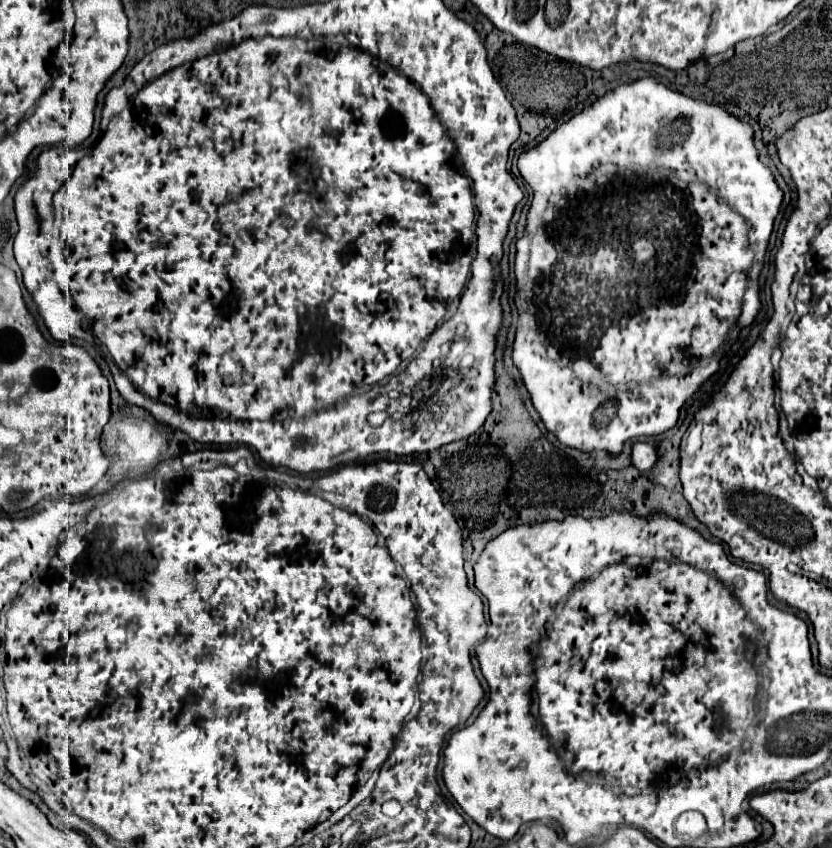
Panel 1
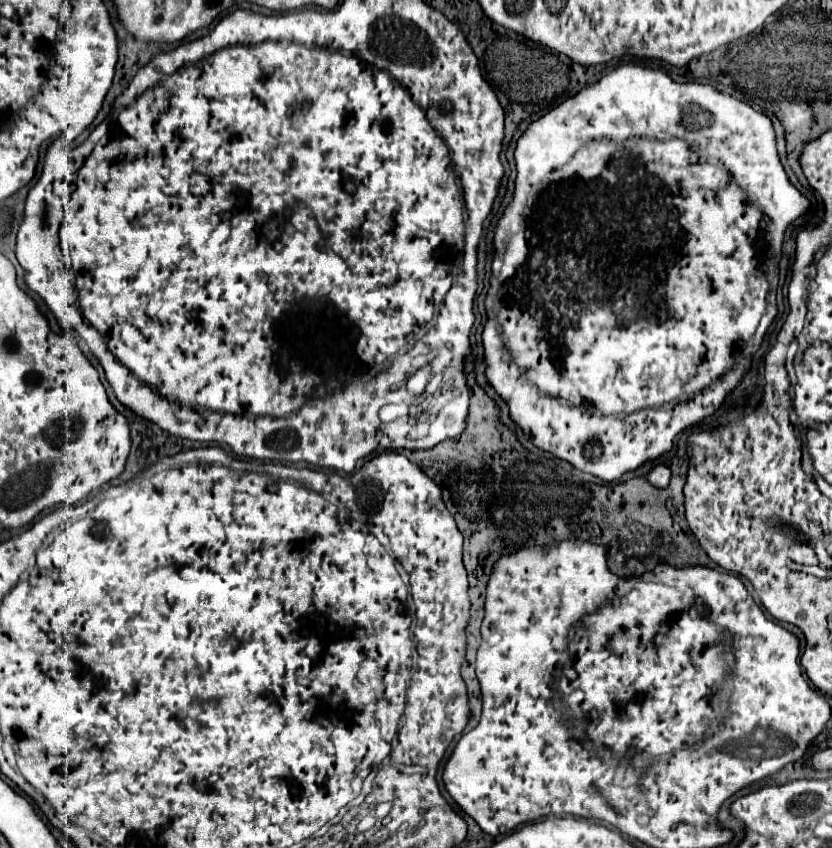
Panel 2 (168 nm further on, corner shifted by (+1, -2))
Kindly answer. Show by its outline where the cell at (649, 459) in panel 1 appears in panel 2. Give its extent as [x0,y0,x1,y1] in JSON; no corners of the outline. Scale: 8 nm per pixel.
[647,465,671,487]

